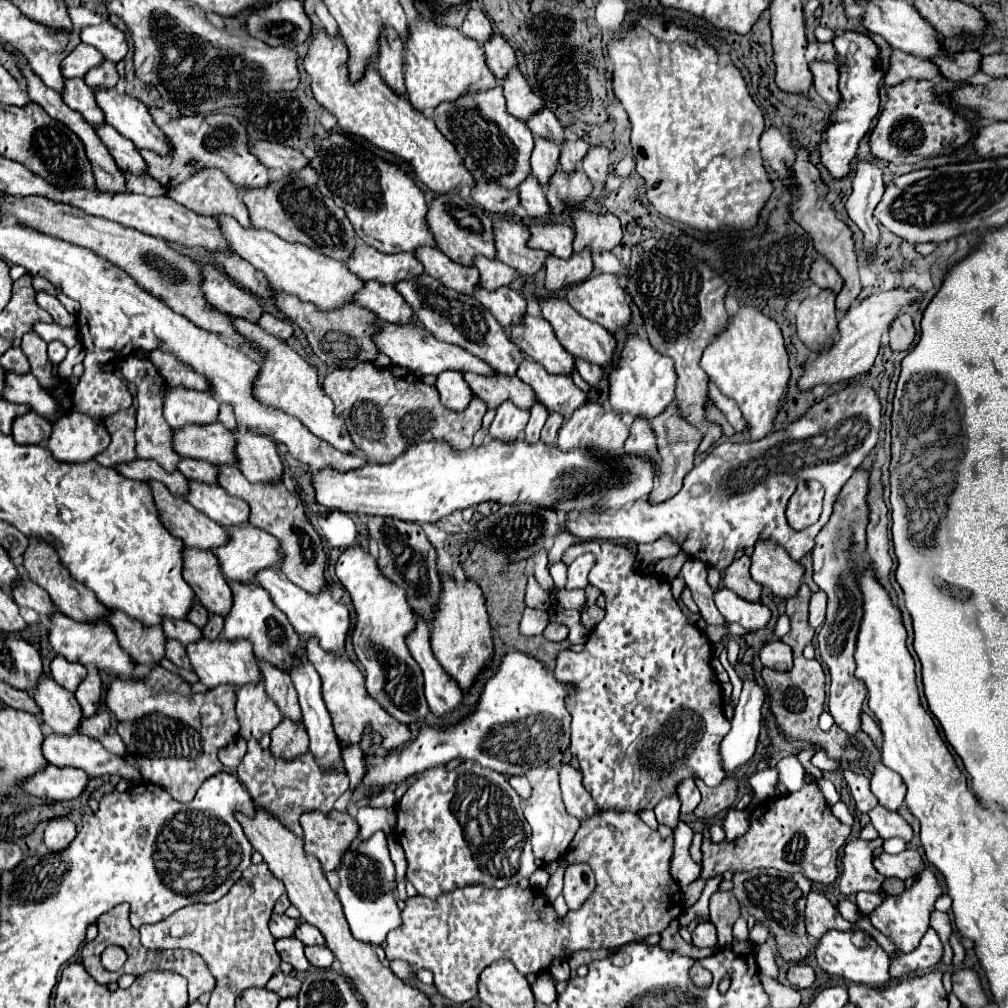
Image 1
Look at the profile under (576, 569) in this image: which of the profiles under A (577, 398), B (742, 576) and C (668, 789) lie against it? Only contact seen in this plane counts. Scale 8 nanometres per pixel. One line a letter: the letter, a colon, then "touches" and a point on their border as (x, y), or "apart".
A: apart
B: apart
C: touches (591, 567)

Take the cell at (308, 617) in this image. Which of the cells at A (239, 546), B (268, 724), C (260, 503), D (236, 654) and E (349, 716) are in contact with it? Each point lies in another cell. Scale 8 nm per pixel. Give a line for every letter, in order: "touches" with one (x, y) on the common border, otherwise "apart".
A: touches (263, 569)
B: apart
C: touches (299, 585)
D: apart
E: touches (325, 649)

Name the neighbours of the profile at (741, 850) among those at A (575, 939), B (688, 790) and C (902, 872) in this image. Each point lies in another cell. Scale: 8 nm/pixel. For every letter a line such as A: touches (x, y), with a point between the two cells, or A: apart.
A: touches (680, 898)
B: apart
C: apart

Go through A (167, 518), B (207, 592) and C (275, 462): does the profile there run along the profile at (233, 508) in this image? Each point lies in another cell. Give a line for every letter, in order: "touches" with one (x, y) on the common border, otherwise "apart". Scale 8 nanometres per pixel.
A: touches (205, 514)
B: apart
C: apart

